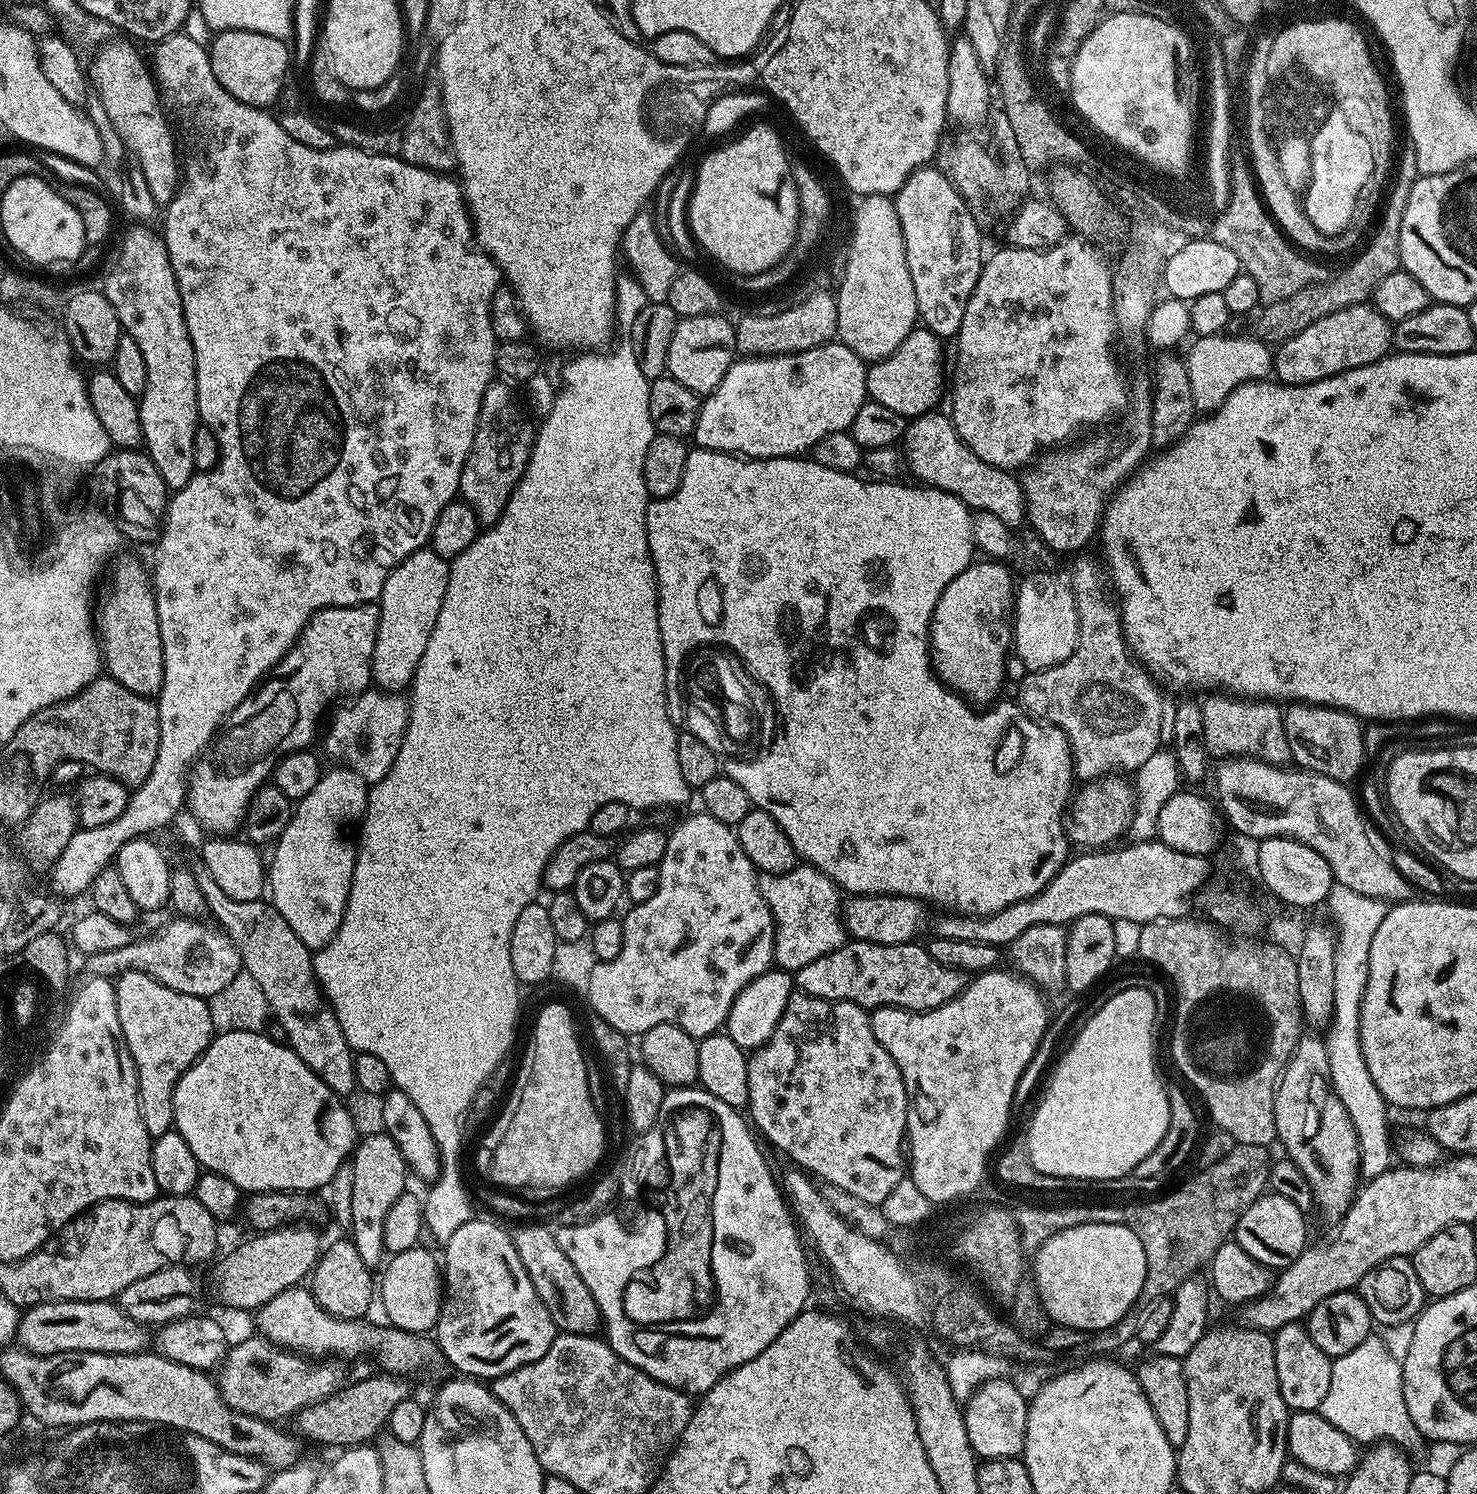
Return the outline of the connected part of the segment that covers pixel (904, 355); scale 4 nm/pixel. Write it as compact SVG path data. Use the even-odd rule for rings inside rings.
M913 328L898 350L884 360L875 361L867 369L867 399L878 402L878 406L887 406L906 418L929 415L940 396L940 344L941 337L935 336L929 328Z

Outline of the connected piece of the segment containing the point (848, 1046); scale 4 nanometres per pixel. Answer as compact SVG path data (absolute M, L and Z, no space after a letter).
M799 990L793 991L792 995L788 997L788 1005L774 1034L770 1034L768 1041L748 1056L748 1107L746 1112L755 1131L761 1137L764 1135L778 1151L785 1152L792 1159L789 1161L795 1167L811 1174L817 1181L833 1184L846 1190L846 1194L854 1194L854 1198L862 1198L862 1202L880 1205L886 1196L894 1190L894 1186L898 1185L898 1182L906 1176L905 1148L908 1130L906 1086L894 1058L890 1058L890 1054L881 1046L874 1034L871 1015L857 1004L851 1004L845 1000L823 1000L817 996L808 996Z

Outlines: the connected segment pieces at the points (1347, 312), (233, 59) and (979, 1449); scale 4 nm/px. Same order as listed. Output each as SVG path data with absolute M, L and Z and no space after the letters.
M1369 303L1348 306L1316 320L1284 340L1275 349L1273 373L1284 384L1308 384L1348 369L1370 365L1389 353L1392 333L1391 323Z
M250 30L216 32L214 38L216 41L210 44L212 69L226 91L238 102L255 108L267 109L272 106L268 104L275 105L286 86L284 75L288 72L288 62L290 64L289 45L278 38Z
M1008 1378L984 1382L963 1405L966 1434L977 1457L1004 1460L1019 1457L1026 1442L1029 1401Z

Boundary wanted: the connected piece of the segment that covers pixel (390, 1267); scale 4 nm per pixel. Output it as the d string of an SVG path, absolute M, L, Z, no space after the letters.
M417 1246L411 1248L410 1250L404 1250L402 1252L395 1253L386 1263L385 1263L385 1270L382 1274L382 1280L378 1282L378 1298L382 1300L382 1306L384 1308L385 1314L388 1316L389 1320L387 1320L393 1327L400 1328L404 1332L414 1333L416 1335L423 1335L433 1331L436 1326L437 1318L440 1316L440 1302L442 1299L442 1282L440 1279L440 1266L438 1263L438 1258L426 1248L425 1246Z

